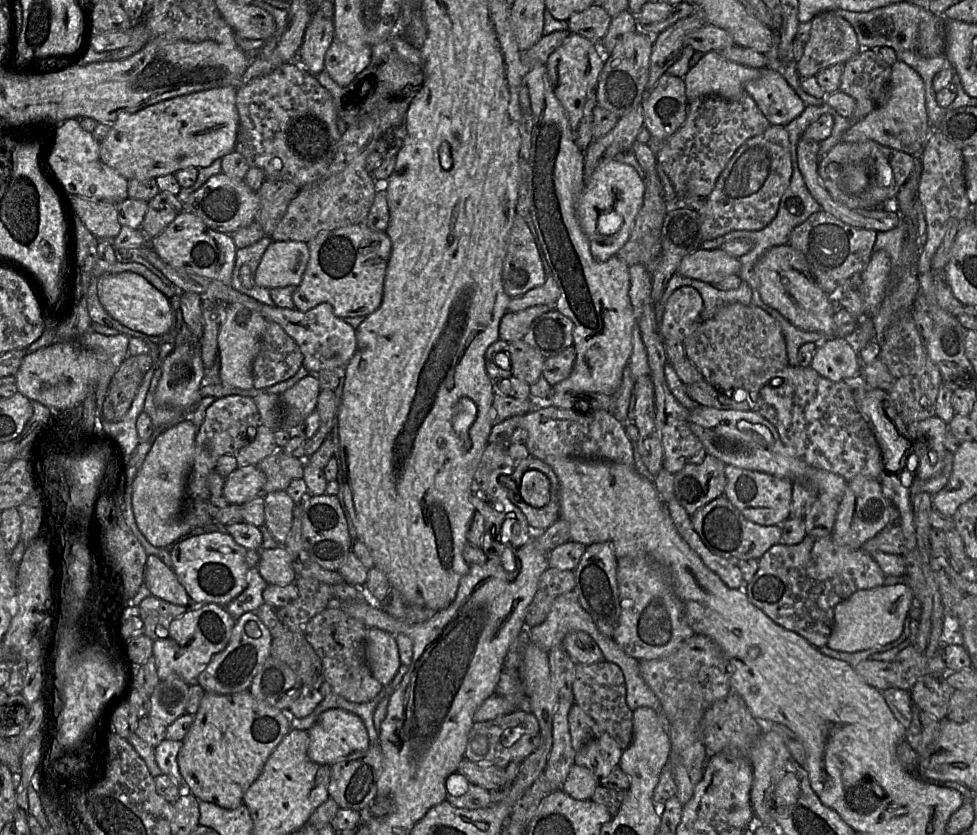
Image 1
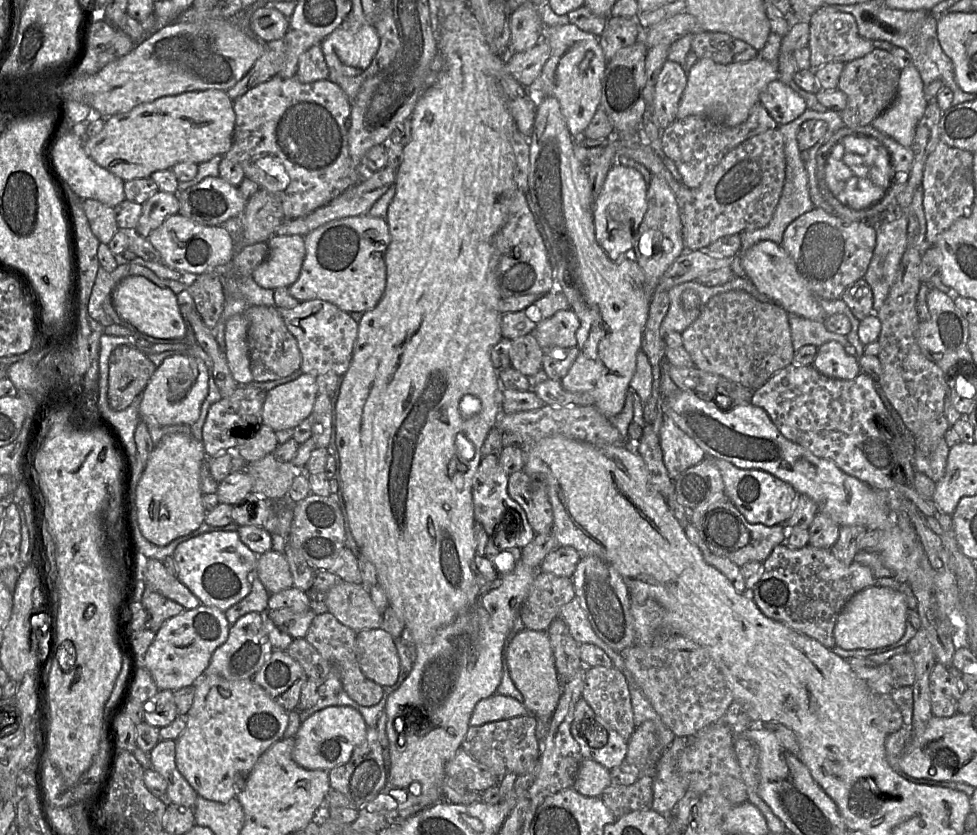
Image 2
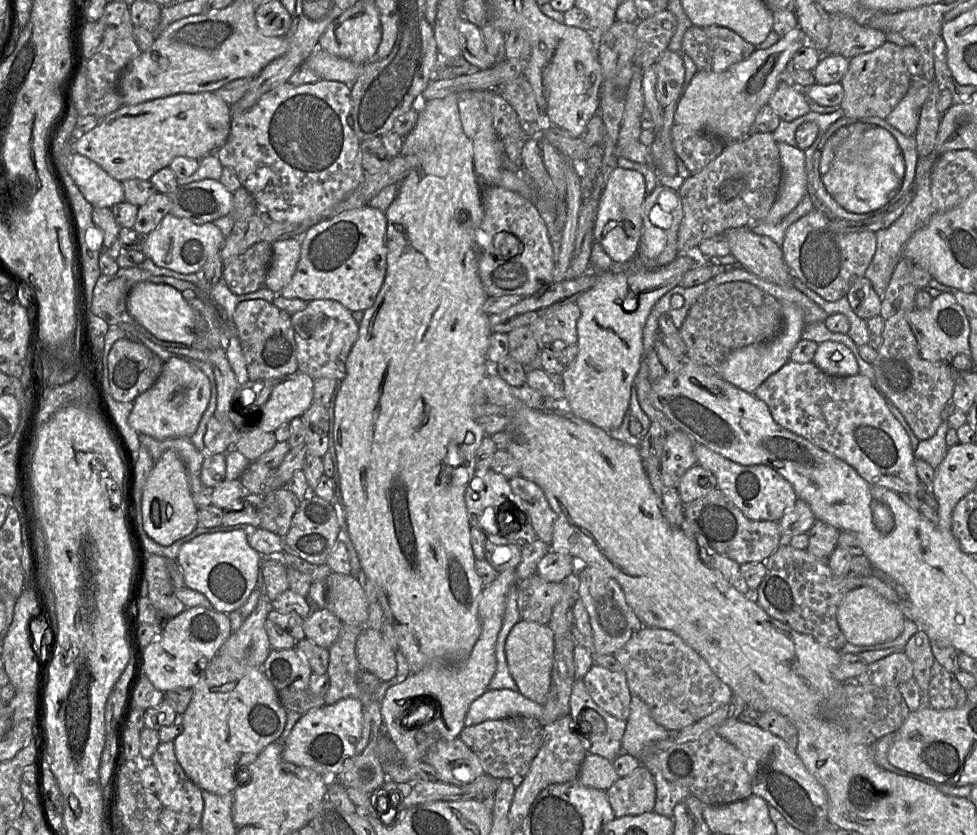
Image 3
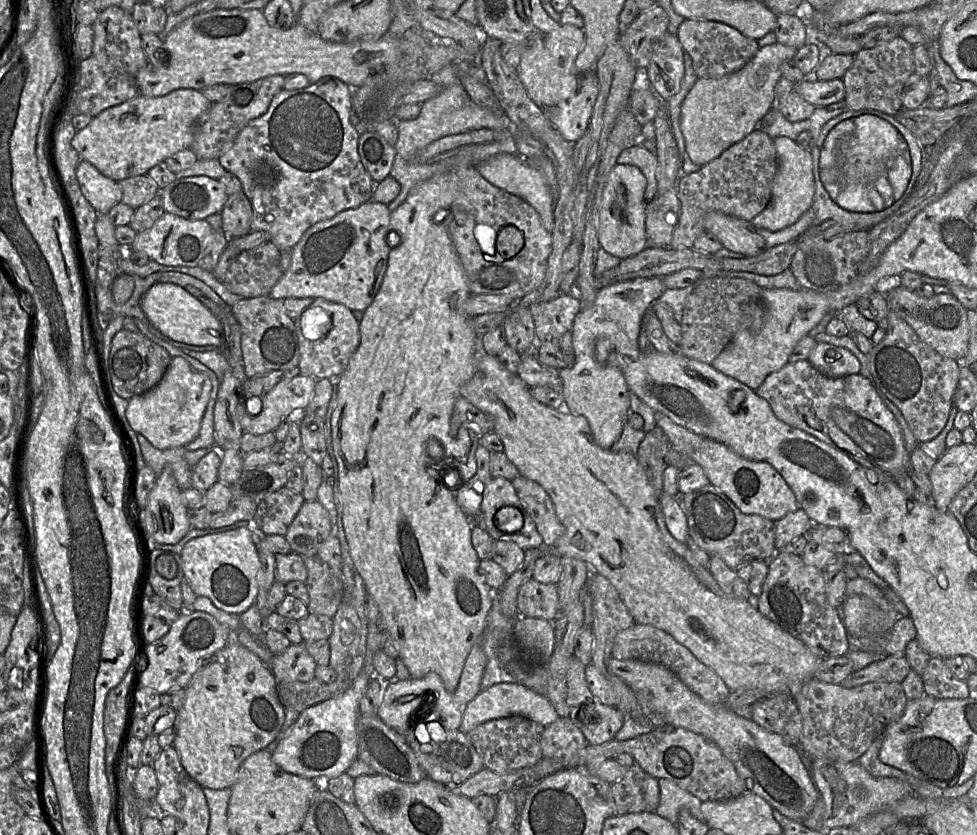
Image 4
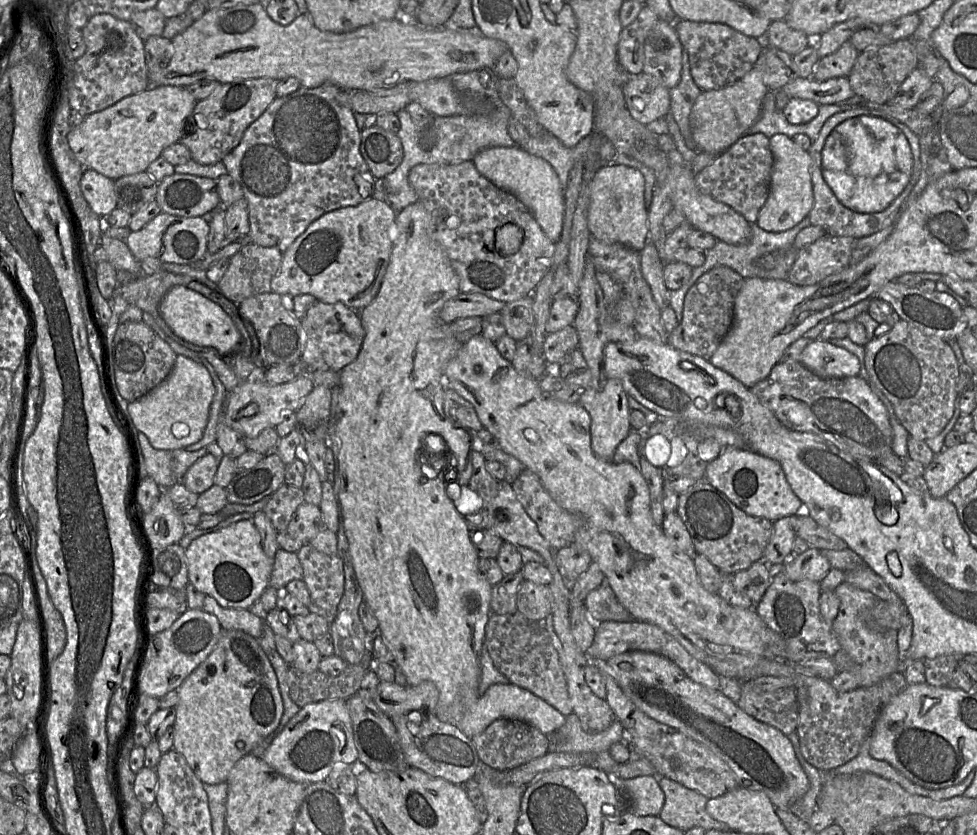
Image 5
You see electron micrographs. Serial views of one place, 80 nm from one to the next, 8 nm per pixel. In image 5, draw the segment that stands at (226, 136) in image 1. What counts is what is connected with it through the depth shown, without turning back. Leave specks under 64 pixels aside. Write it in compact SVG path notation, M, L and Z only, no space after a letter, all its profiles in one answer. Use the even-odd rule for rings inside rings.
M150 85L141 93L125 97L102 111L86 116L78 127L69 132L68 144L85 169L93 169L111 180L144 172L161 156L166 147L180 141L186 120L193 112L196 103L196 99L185 87Z

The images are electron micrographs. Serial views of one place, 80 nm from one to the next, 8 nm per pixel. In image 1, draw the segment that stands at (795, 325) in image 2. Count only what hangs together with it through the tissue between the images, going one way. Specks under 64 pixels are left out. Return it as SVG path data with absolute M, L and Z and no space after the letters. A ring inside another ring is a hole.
M752 292L751 304L766 310L780 324L786 342L788 363L791 366L798 366L797 353L803 344L813 342L819 345L827 339L822 332L805 331L791 324L778 311L768 307L759 292Z

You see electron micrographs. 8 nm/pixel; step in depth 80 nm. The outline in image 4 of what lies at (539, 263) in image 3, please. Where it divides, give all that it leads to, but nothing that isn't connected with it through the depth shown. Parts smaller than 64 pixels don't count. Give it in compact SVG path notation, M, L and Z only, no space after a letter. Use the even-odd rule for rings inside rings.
M476 167L459 168L455 171L459 179L459 195L451 206L450 214L441 222L450 235L456 253L467 276L471 295L504 295L520 300L536 290L542 283L548 267L548 258L552 252L552 233L548 232L538 212L526 201L499 189L487 182ZM512 225L523 233L524 246L511 259L502 259L496 253L496 238L499 231Z

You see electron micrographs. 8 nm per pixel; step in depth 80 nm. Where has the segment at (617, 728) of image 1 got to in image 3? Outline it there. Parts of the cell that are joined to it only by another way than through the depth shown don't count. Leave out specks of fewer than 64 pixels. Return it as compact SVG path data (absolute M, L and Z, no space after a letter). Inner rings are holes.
M594 663L583 681L592 700L601 709L620 720L627 720L631 692L624 671L611 671Z

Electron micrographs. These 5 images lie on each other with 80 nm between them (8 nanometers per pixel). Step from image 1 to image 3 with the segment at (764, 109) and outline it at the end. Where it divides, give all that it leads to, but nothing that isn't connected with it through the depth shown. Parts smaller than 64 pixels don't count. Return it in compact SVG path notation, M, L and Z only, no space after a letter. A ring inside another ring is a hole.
M796 85L794 88L777 87L768 101L768 106L775 111L781 120L787 122L791 122L811 111L804 94L799 91Z

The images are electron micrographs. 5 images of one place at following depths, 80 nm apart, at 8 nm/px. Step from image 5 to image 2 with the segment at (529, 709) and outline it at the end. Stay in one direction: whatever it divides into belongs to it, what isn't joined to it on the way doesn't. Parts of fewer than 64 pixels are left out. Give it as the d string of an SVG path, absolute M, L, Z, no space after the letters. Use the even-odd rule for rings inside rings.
M495 693L481 699L475 706L469 726L480 726L489 722L509 719L528 714L529 711L515 698Z

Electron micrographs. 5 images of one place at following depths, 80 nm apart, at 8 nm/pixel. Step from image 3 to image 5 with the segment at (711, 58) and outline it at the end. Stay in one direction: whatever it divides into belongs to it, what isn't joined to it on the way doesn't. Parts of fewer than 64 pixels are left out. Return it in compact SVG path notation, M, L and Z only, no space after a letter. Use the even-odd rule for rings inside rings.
M678 20L674 29L688 52L691 75L702 91L718 90L741 79L749 72L762 52L753 37L720 23Z

